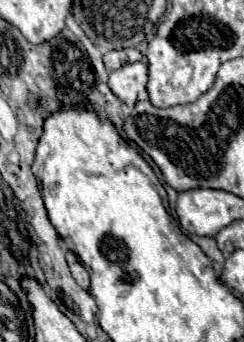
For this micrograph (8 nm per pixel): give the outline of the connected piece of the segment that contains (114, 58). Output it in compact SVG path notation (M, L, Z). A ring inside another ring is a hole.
M120 49L120 51L108 51L108 53L104 55L104 65L106 65L108 71L120 69L126 61L128 61L128 57L126 57L126 51L124 51L124 49Z

